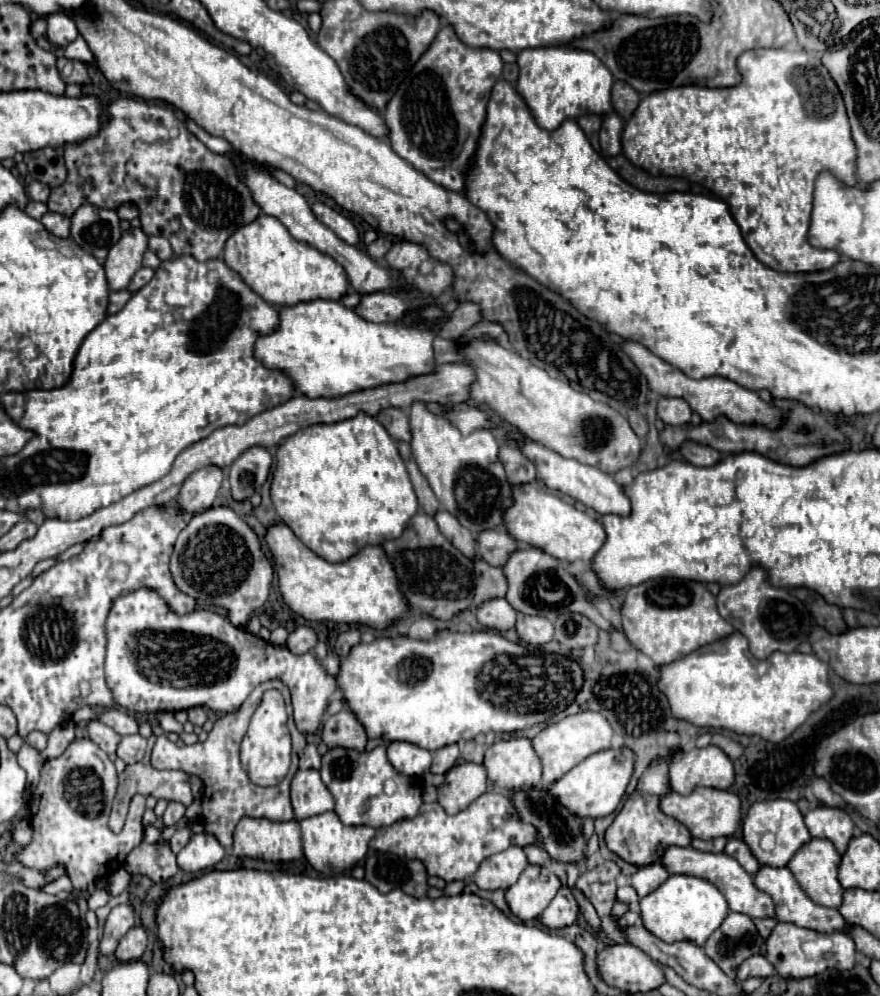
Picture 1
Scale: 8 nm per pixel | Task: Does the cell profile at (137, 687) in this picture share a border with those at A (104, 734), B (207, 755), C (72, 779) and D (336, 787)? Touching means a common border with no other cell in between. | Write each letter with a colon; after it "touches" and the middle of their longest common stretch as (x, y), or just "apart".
A: apart
B: touches (257, 686)
C: apart
D: apart

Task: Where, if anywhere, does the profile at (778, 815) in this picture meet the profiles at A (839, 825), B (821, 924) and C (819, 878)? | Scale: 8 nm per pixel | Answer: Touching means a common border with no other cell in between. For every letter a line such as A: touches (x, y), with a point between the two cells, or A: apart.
A: touches (806, 827)
B: touches (774, 866)
C: touches (797, 851)

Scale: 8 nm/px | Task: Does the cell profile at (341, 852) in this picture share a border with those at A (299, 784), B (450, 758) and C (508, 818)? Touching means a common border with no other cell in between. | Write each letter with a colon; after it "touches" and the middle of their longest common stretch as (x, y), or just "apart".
A: touches (316, 814)
B: apart
C: touches (370, 839)

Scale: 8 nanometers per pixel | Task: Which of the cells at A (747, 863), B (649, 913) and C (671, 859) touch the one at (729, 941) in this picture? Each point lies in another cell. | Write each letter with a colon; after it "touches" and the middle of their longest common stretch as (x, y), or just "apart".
A: apart
B: touches (716, 929)
C: touches (743, 913)

